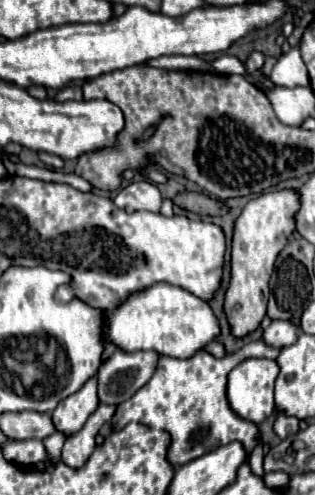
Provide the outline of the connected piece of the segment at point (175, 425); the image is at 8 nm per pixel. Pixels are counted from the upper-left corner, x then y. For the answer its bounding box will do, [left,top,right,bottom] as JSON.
[112,340,280,466]

